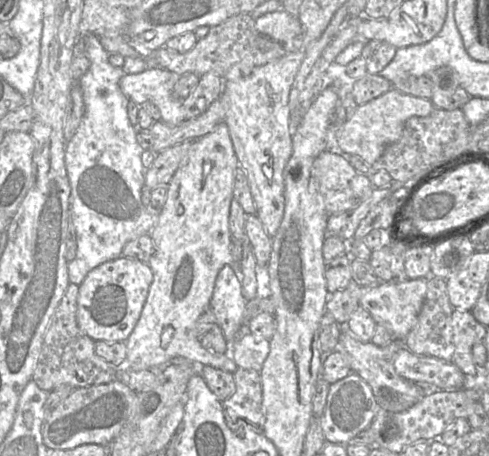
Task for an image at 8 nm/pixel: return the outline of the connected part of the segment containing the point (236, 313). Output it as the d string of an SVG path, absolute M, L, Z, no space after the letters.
M224 265L216 277L210 309L227 343L233 343L242 332L246 332L246 305L247 301L243 297L241 283L235 272L230 265Z

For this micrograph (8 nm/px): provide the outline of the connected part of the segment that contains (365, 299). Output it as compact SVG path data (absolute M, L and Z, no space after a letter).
M419 278L403 283L380 282L373 287L361 287L359 306L368 311L377 324L386 327L394 339L404 341L417 323L427 292L427 282L427 278Z

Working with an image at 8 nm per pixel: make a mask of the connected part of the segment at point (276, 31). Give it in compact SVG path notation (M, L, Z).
M276 11L259 17L255 27L260 34L280 44L302 35L298 17L293 17L286 11Z

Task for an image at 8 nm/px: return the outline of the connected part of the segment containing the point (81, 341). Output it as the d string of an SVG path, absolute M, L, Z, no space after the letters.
M70 283L57 306L44 336L41 352L32 380L38 387L50 392L61 385L73 389L101 385L117 379L118 367L106 362L95 352L95 342L77 323L79 285Z

